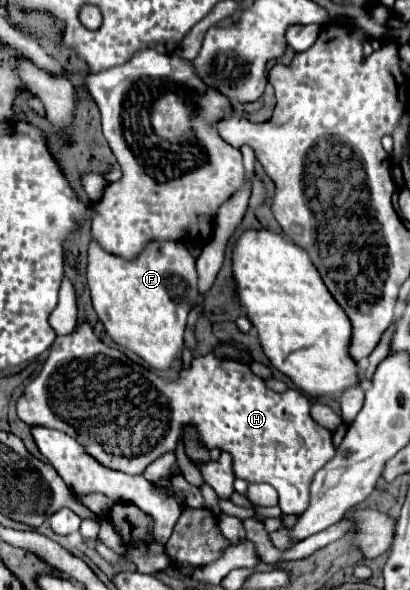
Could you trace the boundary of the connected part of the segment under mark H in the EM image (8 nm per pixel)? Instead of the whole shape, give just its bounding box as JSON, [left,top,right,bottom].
[17,322,335,516]

